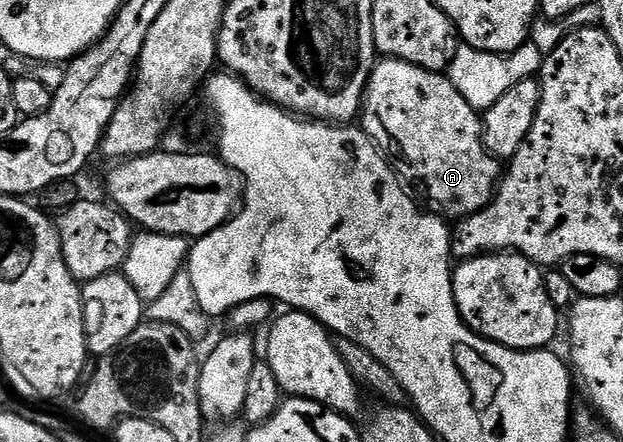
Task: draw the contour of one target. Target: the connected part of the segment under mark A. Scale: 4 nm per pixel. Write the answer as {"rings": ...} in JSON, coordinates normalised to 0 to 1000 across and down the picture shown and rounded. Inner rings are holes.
{"rings":[[[636,131],[604,138],[596,154],[589,204],[583,210],[579,290],[628,369],[628,382],[642,405],[666,419],[665,446],[690,482],[717,498],[742,498],[780,471],[795,446],[795,425],[804,400],[803,360],[791,355],[778,335],[770,251],[761,249],[753,226],[727,199],[716,165],[684,158]]]}

